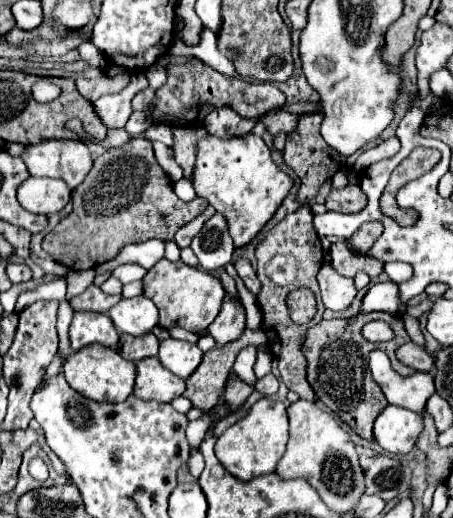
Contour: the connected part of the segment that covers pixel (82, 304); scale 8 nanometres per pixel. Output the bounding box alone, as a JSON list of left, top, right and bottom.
[71,284,121,314]

